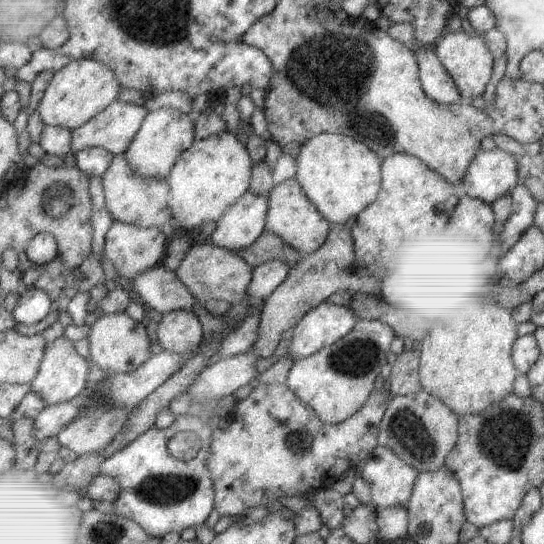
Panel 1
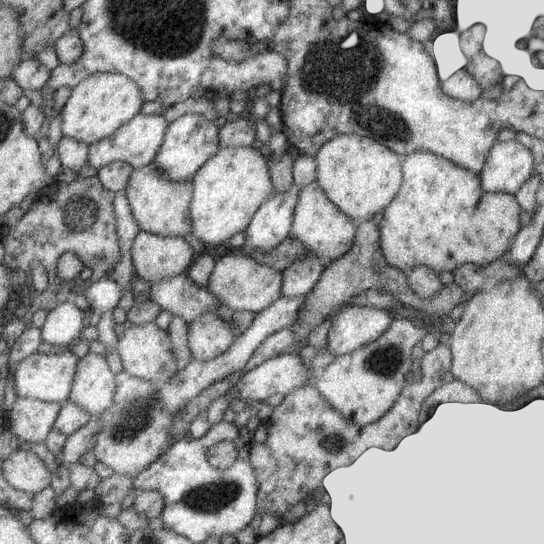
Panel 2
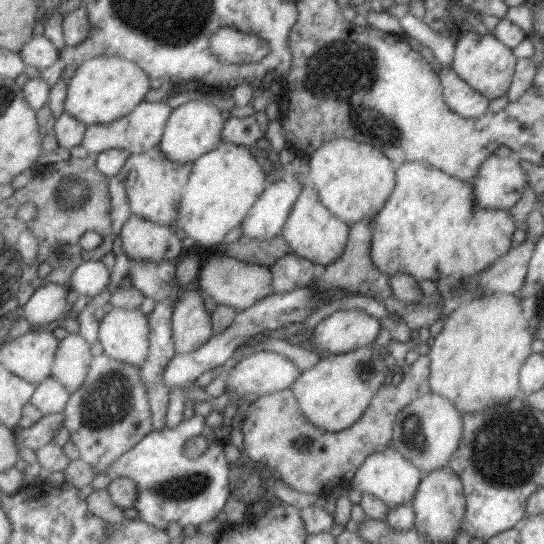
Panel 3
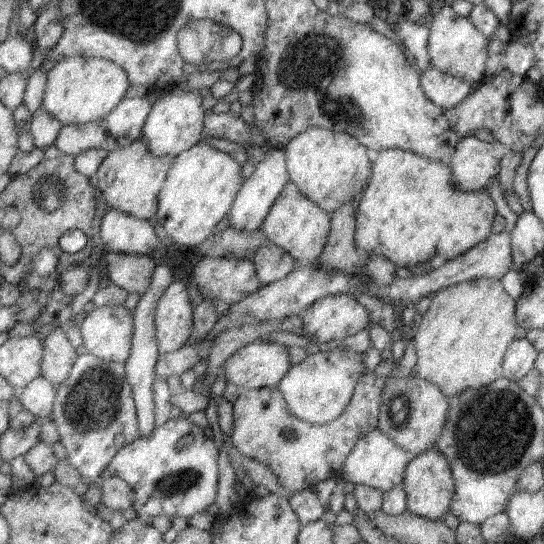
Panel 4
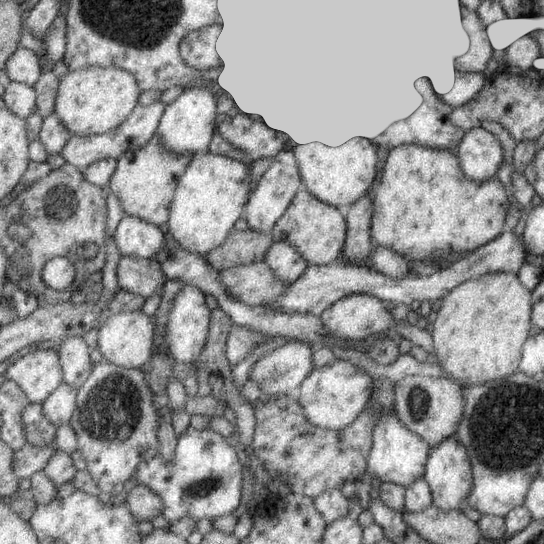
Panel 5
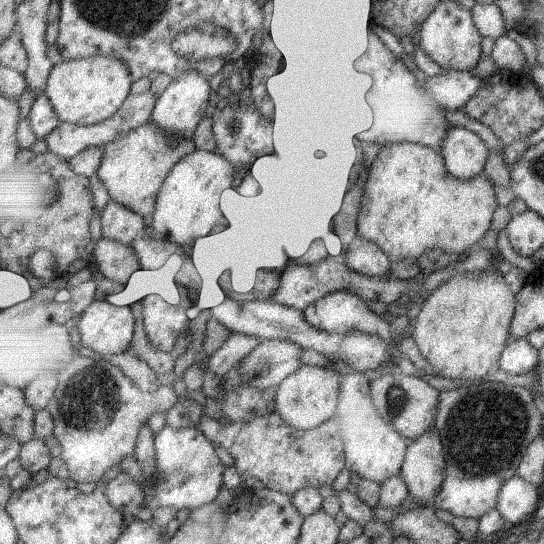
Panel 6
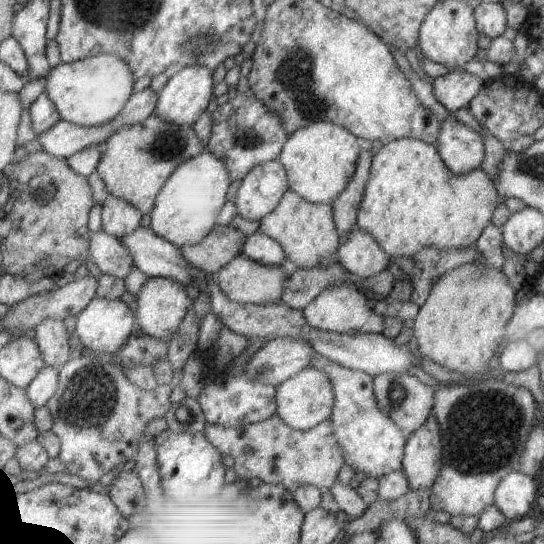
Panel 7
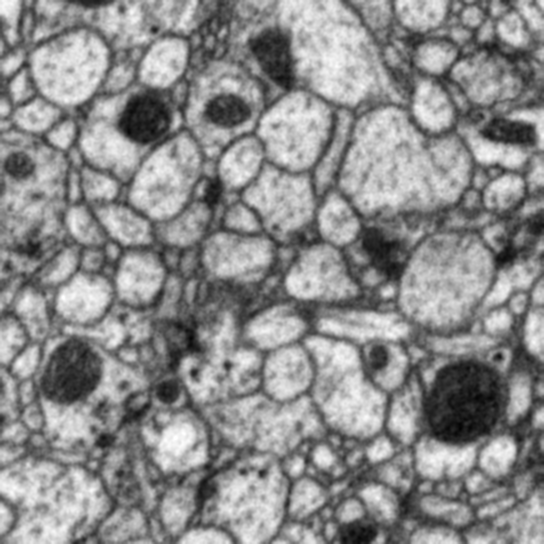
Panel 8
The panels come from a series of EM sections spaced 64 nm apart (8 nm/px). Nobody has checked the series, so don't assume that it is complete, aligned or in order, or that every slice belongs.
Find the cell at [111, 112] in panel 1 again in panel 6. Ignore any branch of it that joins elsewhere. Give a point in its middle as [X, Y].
[69, 140]

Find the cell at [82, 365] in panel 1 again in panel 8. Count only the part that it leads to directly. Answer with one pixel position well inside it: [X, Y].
[33, 309]

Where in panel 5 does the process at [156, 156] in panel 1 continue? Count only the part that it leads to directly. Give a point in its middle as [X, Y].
[187, 127]

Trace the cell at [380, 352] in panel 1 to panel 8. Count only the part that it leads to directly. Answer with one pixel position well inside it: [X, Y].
[287, 373]

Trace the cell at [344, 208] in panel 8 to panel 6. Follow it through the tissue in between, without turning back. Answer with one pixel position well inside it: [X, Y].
[366, 258]

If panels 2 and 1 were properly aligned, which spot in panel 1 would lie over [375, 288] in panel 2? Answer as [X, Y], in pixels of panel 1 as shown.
[346, 286]

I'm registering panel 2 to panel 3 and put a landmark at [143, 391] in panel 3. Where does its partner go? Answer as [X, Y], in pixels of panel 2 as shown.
[166, 402]

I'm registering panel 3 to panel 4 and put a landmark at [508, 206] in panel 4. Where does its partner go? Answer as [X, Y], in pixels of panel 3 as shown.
[527, 222]

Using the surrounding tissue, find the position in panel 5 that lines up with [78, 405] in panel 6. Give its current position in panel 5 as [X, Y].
[99, 415]

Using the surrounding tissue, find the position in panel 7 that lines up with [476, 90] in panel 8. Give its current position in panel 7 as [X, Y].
[499, 123]

